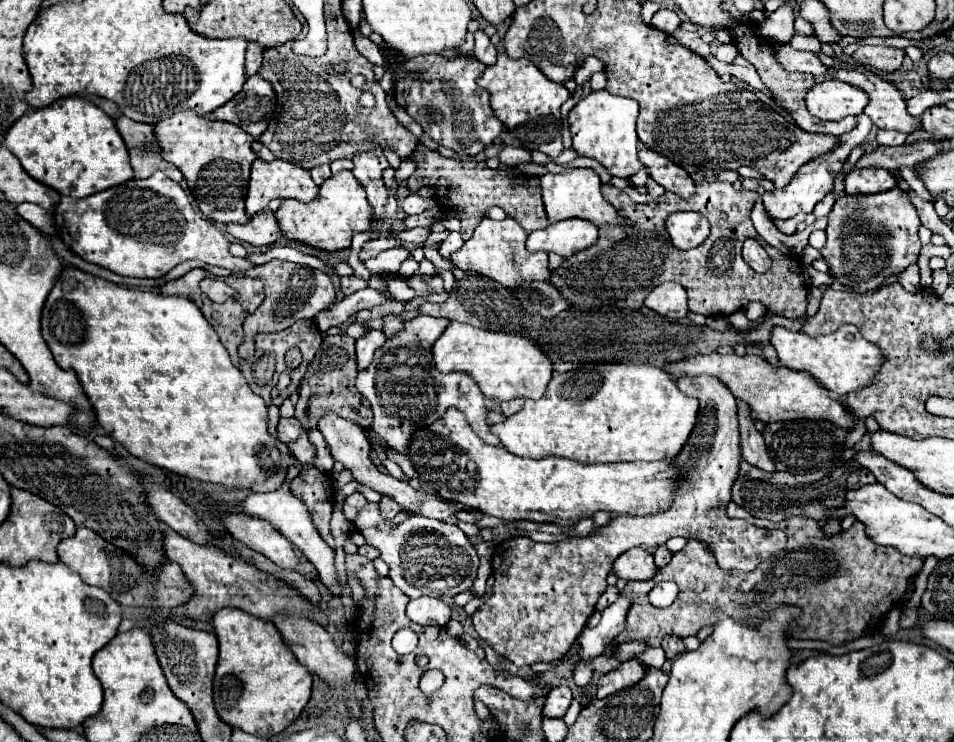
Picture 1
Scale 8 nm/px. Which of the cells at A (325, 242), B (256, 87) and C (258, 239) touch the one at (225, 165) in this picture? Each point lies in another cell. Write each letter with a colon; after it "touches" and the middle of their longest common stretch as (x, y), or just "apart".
A: apart
B: touches (232, 123)
C: touches (239, 223)

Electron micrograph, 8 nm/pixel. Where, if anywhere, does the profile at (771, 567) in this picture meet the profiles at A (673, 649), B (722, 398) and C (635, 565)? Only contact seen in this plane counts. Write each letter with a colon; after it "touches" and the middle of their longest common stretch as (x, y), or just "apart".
A: touches (668, 635)
B: touches (738, 569)
C: touches (643, 580)

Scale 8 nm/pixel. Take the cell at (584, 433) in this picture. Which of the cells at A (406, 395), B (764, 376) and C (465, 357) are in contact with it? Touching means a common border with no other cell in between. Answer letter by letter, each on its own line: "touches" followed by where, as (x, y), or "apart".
A: touches (494, 435)
B: touches (668, 375)
C: touches (544, 391)

